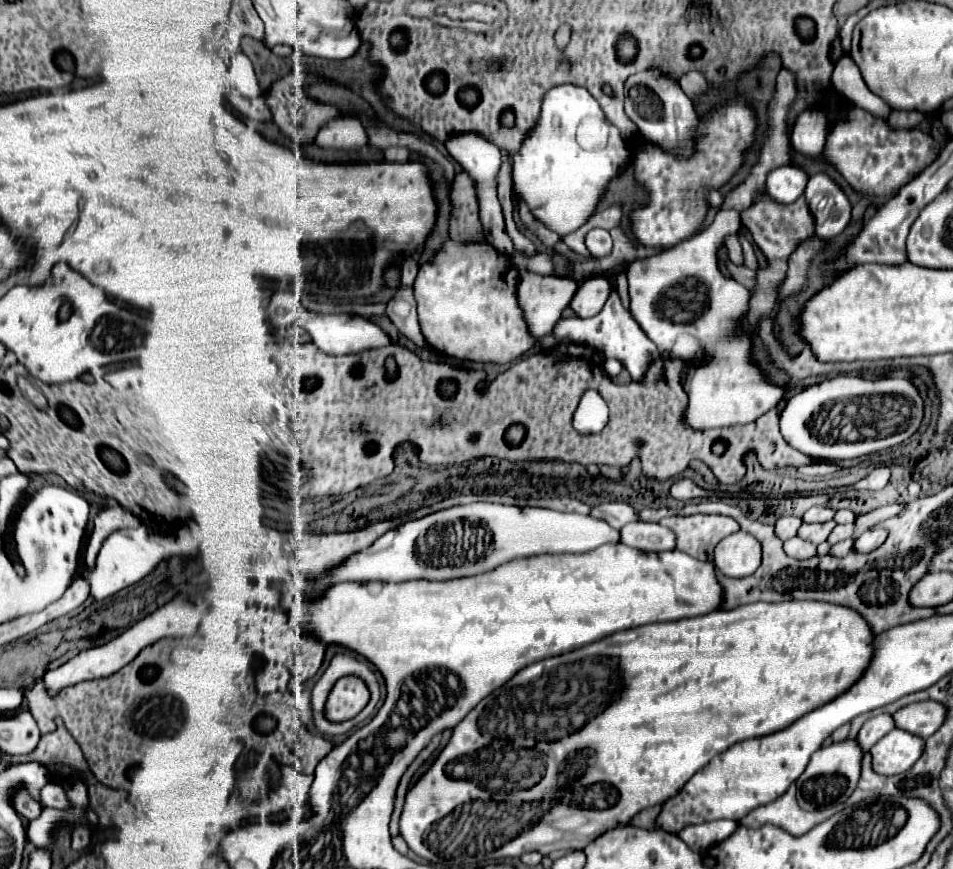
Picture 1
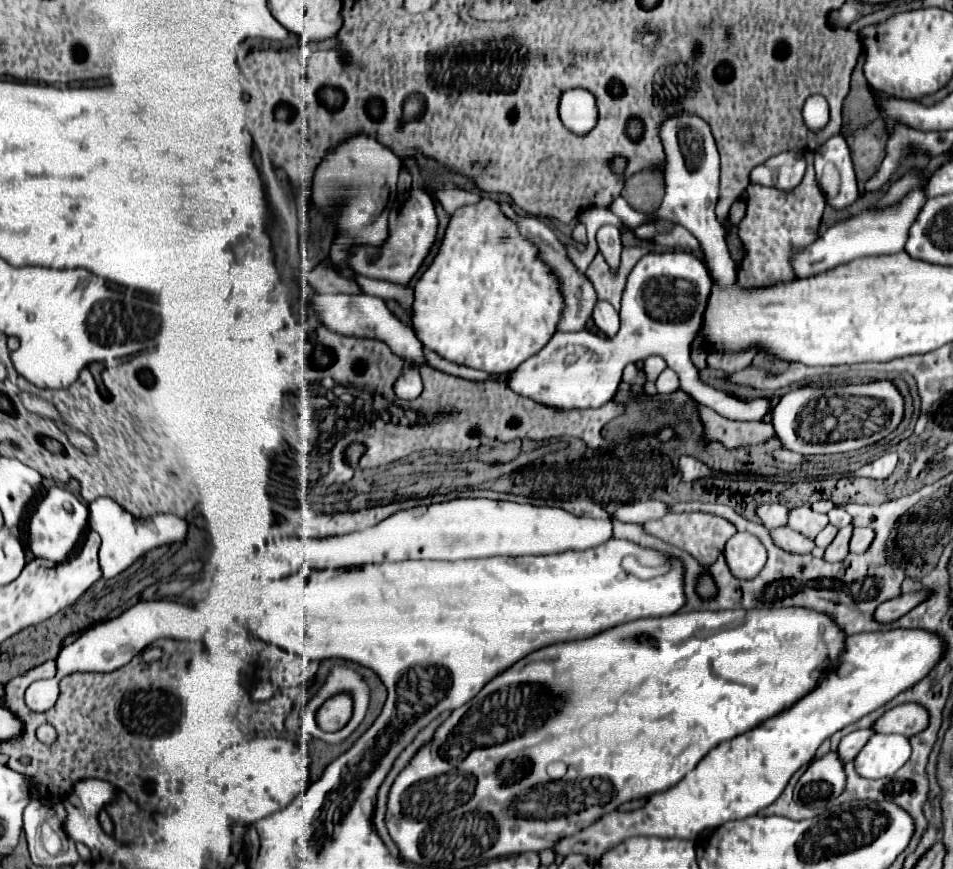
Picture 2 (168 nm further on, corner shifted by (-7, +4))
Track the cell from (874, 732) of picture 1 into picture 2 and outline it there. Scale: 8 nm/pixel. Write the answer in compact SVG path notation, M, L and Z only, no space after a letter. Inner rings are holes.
M865 728L865 730L857 730L857 732L847 734L847 736L841 740L841 746L837 748L839 760L851 762L851 760L855 758L855 754L863 748L863 744L865 744L869 738L871 738L871 728Z

